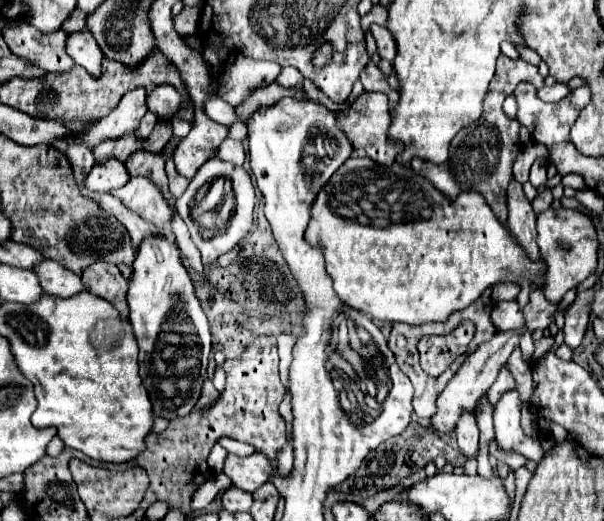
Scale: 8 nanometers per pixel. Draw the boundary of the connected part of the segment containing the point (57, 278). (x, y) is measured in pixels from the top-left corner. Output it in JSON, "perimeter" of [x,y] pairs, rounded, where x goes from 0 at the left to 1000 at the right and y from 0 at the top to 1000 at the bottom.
{"perimeter":[[[76,497],[73,505],[66,505],[56,516],[56,524],[63,528],[63,536],[79,566],[93,566],[93,570],[109,574],[109,570],[129,566],[136,559],[146,559],[126,524],[113,520],[109,512],[103,512],[99,505],[93,505],[86,497]]]}

